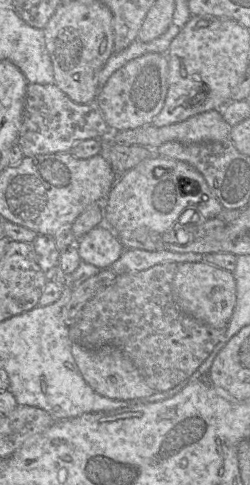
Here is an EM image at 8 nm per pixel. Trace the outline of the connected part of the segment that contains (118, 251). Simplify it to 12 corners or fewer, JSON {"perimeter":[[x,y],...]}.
{"perimeter":[[104,223],[77,240],[82,261],[102,270],[125,250]]}

